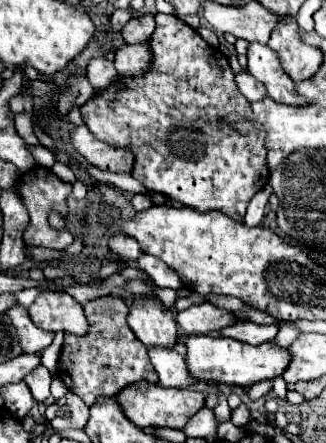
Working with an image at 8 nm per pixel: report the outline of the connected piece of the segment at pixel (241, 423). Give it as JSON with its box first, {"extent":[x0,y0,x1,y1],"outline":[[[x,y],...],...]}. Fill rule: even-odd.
{"extent":[232,403,250,427],"outline":[[[242,403],[238,409],[234,409],[232,411],[232,423],[236,425],[236,427],[246,427],[248,423],[250,423],[250,411],[248,411],[248,407]]]}

